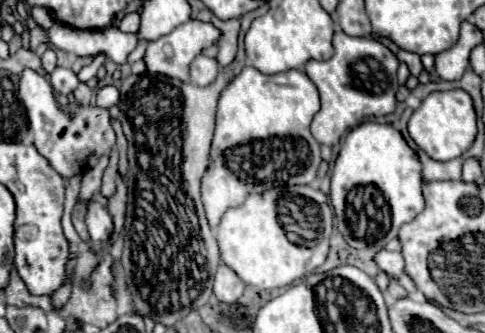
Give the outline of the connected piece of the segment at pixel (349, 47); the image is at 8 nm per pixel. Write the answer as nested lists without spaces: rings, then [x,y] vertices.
[[[344,32],[334,34],[334,56],[304,66],[308,78],[320,92],[320,110],[312,120],[310,132],[320,144],[338,144],[340,136],[370,116],[384,116],[396,108],[398,58],[374,38],[352,38]]]

